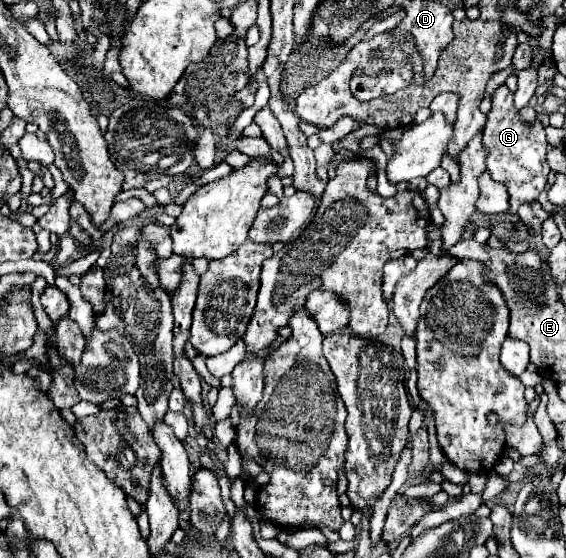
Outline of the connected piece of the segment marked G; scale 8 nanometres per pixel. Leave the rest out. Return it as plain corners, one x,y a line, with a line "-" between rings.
501,85
491,97
493,107
487,113
487,123
483,129
485,147
489,149
487,169
491,177
503,183
511,197
511,211
517,211
521,203
533,203
545,189
549,165
547,165
547,137
539,121
523,121
513,105
513,93

